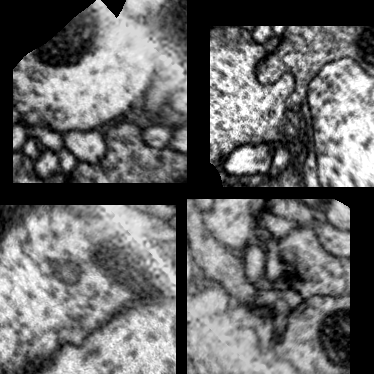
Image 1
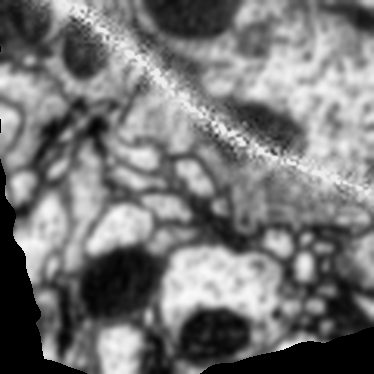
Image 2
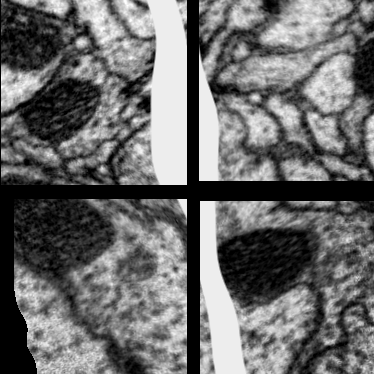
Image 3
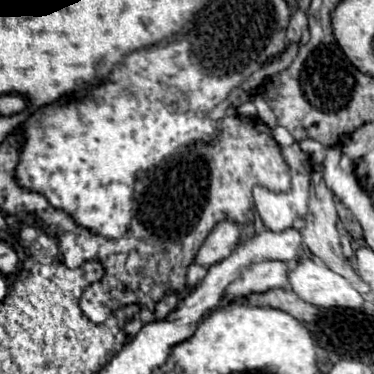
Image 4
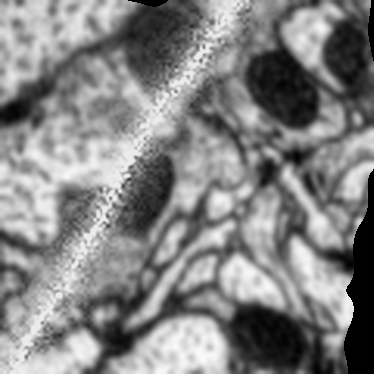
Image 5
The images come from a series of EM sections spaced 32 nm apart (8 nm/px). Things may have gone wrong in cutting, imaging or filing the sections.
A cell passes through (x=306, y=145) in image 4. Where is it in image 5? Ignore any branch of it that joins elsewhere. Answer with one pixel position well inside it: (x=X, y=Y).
(x=272, y=154)

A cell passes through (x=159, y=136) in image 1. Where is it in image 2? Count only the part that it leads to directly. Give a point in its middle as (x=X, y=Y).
(x=220, y=208)

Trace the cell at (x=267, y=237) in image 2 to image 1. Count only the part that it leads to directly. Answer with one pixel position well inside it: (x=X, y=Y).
(x=89, y=145)

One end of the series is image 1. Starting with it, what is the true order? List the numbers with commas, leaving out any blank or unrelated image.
1, 2, 3, 5, 4

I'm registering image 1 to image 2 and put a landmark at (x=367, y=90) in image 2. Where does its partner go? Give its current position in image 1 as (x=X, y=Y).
(x=365, y=143)

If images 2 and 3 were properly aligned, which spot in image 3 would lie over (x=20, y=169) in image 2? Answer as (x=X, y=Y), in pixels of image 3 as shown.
(x=227, y=12)

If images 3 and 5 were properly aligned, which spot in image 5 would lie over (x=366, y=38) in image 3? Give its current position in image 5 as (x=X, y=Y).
(x=305, y=332)

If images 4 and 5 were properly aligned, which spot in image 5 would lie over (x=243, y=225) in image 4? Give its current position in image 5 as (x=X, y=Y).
(x=190, y=221)

